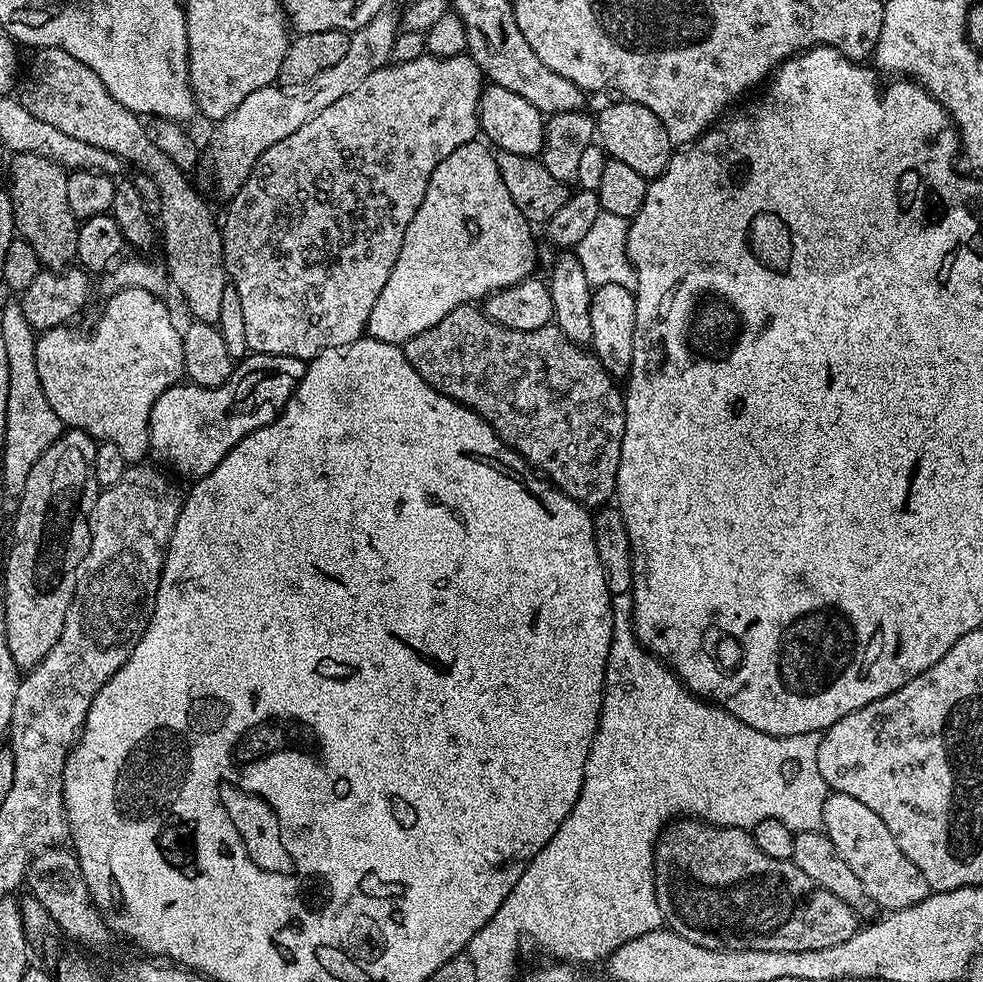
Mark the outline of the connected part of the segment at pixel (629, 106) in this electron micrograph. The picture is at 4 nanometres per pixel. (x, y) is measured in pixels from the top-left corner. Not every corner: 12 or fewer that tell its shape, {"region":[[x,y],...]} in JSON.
{"region":[[626,99],[594,116],[595,139],[649,182],[674,146],[658,114]]}

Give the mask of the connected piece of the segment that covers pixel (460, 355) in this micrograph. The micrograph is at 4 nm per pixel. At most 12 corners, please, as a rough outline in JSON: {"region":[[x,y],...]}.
{"region":[[475,303],[402,347],[589,510],[615,497],[624,392],[555,323]]}

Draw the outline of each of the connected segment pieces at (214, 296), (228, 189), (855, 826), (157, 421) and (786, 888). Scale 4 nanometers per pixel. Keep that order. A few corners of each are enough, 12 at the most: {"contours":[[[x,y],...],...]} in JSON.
{"contours":[[[157,151],[170,280],[202,324],[222,310],[224,237]],[[388,10],[334,66],[296,88],[254,90],[213,127],[224,198],[282,138],[392,60]],[[832,792],[823,831],[873,905],[930,894],[886,822]],[[252,352],[217,388],[177,382],[148,442],[210,474],[284,411],[305,361]],[[669,823],[664,923],[710,950],[826,950],[858,914],[742,828]]]}

